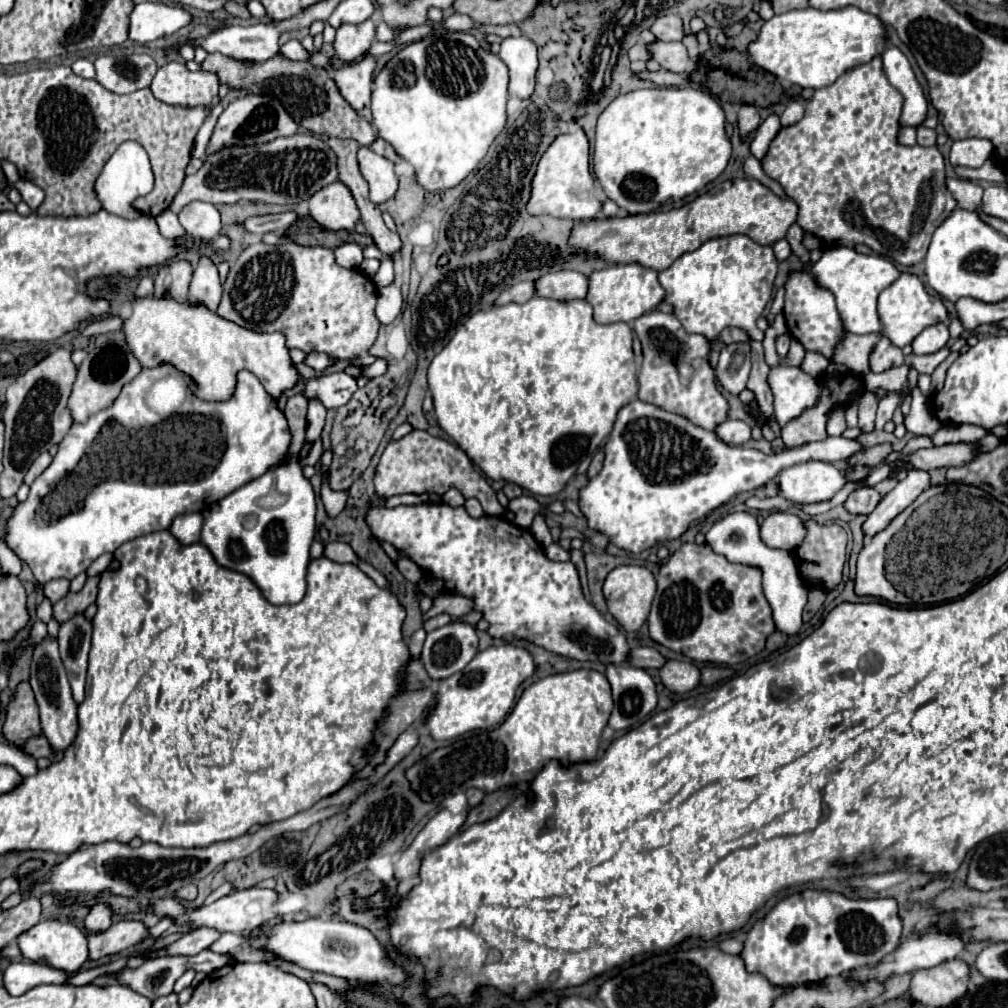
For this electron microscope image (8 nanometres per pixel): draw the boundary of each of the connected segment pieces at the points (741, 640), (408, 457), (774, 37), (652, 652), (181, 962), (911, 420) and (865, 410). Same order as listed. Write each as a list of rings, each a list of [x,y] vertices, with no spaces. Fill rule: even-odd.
[[[683,544],[667,562],[661,564],[657,574],[657,594],[649,614],[649,636],[661,646],[679,652],[695,662],[739,664],[765,648],[767,638],[775,632],[771,606],[763,594],[761,570],[745,564],[731,564],[725,556],[715,554],[707,544]]]
[[[413,430],[401,440],[391,440],[377,464],[375,492],[381,498],[389,498],[405,492],[413,492],[413,494],[435,492],[443,496],[449,488],[457,488],[465,498],[477,498],[489,516],[501,516],[505,512],[505,508],[497,502],[493,488],[487,484],[485,476],[475,470],[469,456],[459,446],[435,438],[429,432]]]
[[[855,6],[829,12],[805,8],[777,14],[763,22],[757,38],[749,42],[747,54],[755,66],[777,78],[801,88],[819,90],[833,84],[847,68],[869,62],[875,54],[881,54],[885,50],[883,32],[885,24],[879,18]]]
[[[633,648],[629,662],[639,668],[657,668],[659,670],[665,666],[667,658],[661,656],[655,648]]]
[[[205,950],[201,954],[197,954],[197,956],[163,956],[163,958],[149,960],[149,964],[143,964],[141,968],[137,968],[137,972],[125,972],[125,980],[121,980],[121,984],[155,1000],[159,996],[171,994],[175,982],[179,980],[179,976],[183,972],[193,968],[197,972],[205,972],[206,975],[209,975],[227,965],[231,960],[227,954],[215,953],[211,950]],[[201,954],[205,954],[209,958],[201,960]]]
[[[913,388],[913,400],[911,400],[911,412],[905,418],[905,426],[909,432],[917,434],[917,436],[933,436],[939,428],[941,422],[933,416],[933,412],[927,408],[927,396]]]
[[[865,392],[861,396],[861,406],[859,406],[859,428],[863,432],[871,432],[873,430],[875,410],[877,410],[877,402],[873,400],[873,394],[871,392]]]

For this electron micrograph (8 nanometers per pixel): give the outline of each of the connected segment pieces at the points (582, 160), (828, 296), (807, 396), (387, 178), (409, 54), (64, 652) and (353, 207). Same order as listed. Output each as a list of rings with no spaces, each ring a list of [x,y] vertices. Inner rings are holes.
[[[583,130],[559,136],[547,148],[545,156],[541,156],[533,178],[529,212],[571,220],[593,220],[601,212],[601,200],[595,196],[595,178],[589,170],[589,144]]]
[[[791,270],[785,282],[785,308],[783,308],[789,334],[803,344],[807,352],[815,352],[825,356],[827,360],[833,358],[837,346],[845,338],[845,324],[839,316],[835,306],[835,296],[817,284],[815,276],[809,270]]]
[[[781,364],[779,368],[771,368],[769,386],[775,396],[773,408],[777,424],[781,428],[821,402],[821,378],[813,378],[801,368],[789,368],[785,364]]]
[[[361,146],[359,166],[361,166],[363,178],[369,184],[371,202],[381,204],[397,192],[397,176],[395,176],[395,170],[393,170],[395,164],[391,160],[375,154],[367,146]]]
[[[439,32],[399,50],[373,82],[371,112],[379,138],[387,140],[395,152],[413,164],[417,180],[429,192],[457,186],[485,158],[489,146],[503,132],[507,116],[507,82],[509,70],[505,62],[481,48],[479,40],[469,32]]]
[[[81,612],[63,622],[59,628],[59,652],[69,676],[73,700],[77,704],[85,700],[85,674],[87,656],[91,650],[91,632],[93,622]]]
[[[333,182],[309,198],[311,216],[327,230],[353,230],[359,208],[343,182]]]

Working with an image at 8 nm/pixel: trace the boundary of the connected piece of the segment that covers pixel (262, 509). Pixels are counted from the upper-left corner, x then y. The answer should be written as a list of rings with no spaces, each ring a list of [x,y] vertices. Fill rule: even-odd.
[[[283,462],[263,476],[247,482],[239,490],[231,492],[217,504],[209,506],[203,512],[203,530],[201,530],[201,542],[211,550],[217,564],[241,572],[249,576],[263,592],[263,596],[271,604],[297,604],[303,600],[307,590],[307,566],[311,562],[309,550],[317,534],[315,526],[315,494],[311,488],[311,482],[303,476],[299,462]],[[259,502],[283,502],[279,506],[263,506]],[[251,518],[253,524],[247,526],[245,520]]]

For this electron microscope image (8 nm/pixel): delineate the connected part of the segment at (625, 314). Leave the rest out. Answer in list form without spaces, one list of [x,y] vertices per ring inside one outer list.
[[[615,264],[605,270],[597,270],[589,276],[589,296],[587,302],[593,306],[595,322],[613,324],[613,322],[631,322],[639,316],[657,310],[665,300],[665,290],[657,280],[657,270],[645,268],[641,264]]]

